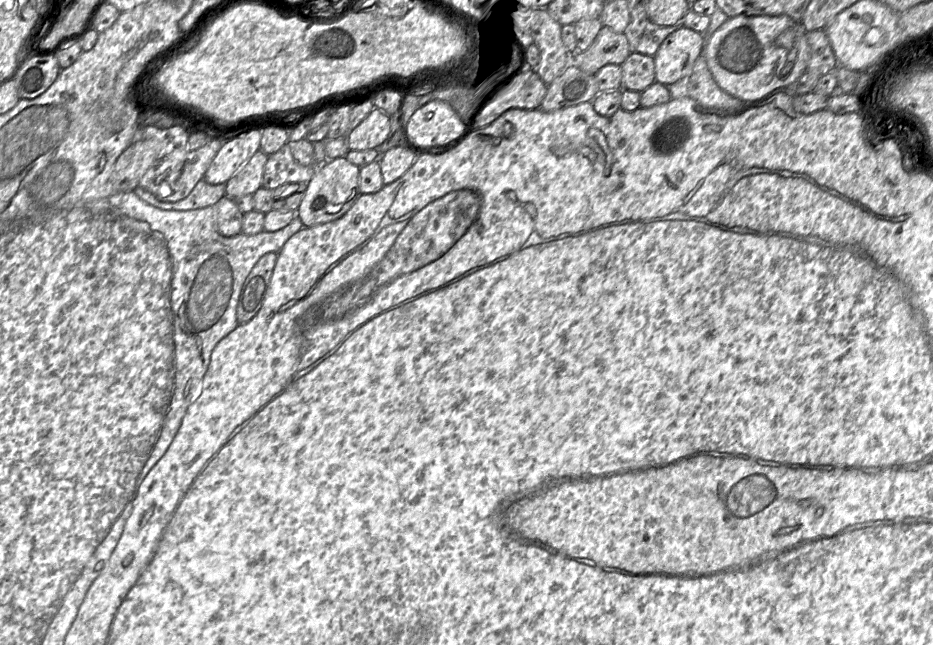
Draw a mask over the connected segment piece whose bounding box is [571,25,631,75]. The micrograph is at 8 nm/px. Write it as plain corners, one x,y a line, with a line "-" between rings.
603,25
587,50
571,54
571,63
582,71
595,75
606,64
621,65
630,53
625,34

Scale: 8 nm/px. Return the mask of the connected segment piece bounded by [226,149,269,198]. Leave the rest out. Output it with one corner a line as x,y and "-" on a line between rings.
258,150
227,182
226,196
239,198
253,195
263,185
265,165
269,155

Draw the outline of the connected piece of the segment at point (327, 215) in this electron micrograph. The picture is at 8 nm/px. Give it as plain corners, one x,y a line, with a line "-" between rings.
346,157
327,160
317,168
308,182
306,194
297,209
297,216
303,226
315,226
334,221
343,216
360,196
360,167
351,163

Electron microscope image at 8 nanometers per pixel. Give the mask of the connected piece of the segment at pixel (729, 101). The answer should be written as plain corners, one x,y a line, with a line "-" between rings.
703,51
692,73
667,87
672,98
689,97
709,110
715,107
740,109
752,104
728,94
719,87
709,70

